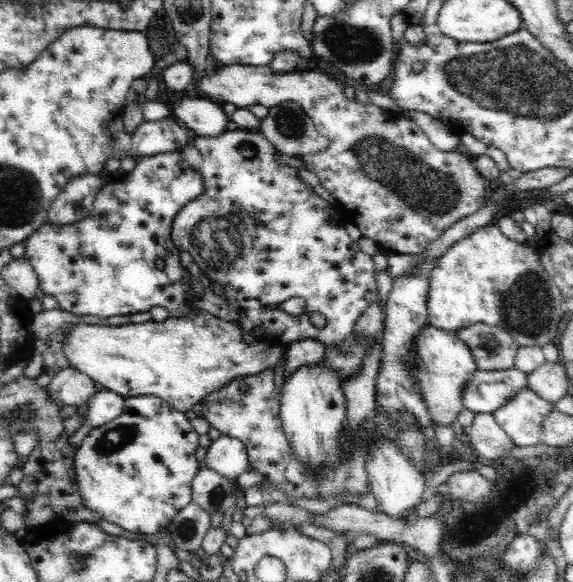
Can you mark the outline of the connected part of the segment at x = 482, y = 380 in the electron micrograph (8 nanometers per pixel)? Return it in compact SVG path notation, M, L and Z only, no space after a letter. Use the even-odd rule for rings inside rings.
M514 368L506 371L474 370L461 390L463 408L474 413L493 413L520 387L527 387L526 375Z

